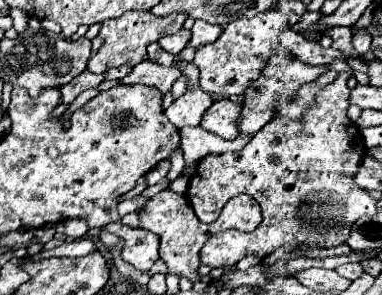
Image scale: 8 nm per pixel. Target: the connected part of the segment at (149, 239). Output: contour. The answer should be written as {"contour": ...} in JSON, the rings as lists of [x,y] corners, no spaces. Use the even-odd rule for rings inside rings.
{"contour":[[[121,221],[113,222],[103,230],[117,234],[125,242],[121,250],[121,258],[133,264],[137,270],[149,270],[159,260],[157,234],[147,232],[143,228],[129,228]]]}

